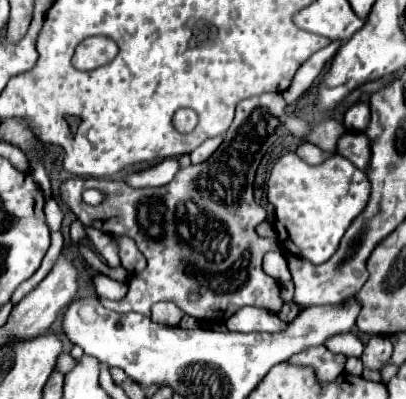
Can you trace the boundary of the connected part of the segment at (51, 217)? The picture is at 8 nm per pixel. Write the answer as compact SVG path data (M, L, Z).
M53 197L47 198L45 202L44 213L49 229L51 232L54 232L60 230L60 226L64 219L64 214L57 201L52 198Z

